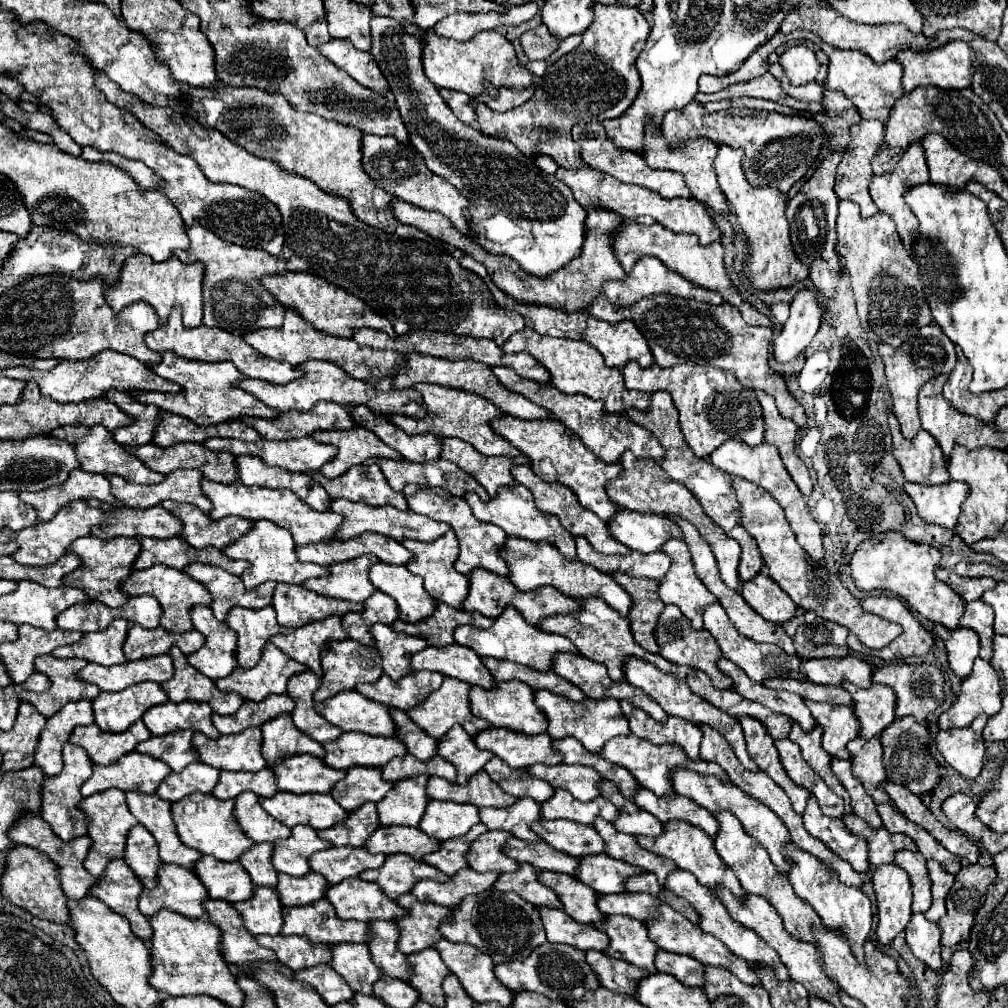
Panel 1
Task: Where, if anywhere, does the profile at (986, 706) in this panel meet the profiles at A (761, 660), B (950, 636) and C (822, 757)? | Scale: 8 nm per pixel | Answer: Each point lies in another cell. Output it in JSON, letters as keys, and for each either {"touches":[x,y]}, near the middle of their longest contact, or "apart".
{"A":"apart","B":{"touches":[972,668]},"C":"apart"}

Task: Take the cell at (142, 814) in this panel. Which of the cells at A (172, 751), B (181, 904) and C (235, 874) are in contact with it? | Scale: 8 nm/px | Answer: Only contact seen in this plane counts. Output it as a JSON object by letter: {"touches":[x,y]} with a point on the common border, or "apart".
{"A":"apart","B":{"touches":[178,865]},"C":{"touches":[195,862]}}

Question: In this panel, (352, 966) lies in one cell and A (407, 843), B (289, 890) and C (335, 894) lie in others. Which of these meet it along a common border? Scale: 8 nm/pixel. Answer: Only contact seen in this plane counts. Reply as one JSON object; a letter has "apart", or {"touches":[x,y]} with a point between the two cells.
{"A":"apart","B":"apart","C":"apart"}

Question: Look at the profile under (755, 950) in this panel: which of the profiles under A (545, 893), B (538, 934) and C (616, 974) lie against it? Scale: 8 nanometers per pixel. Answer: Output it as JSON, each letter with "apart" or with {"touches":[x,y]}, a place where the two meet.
{"A":"apart","B":"apart","C":"apart"}

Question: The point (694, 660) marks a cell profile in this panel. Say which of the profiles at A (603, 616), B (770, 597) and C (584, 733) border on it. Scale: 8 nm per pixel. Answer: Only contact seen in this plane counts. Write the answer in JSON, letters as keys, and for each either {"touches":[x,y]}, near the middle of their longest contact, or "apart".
{"A":{"touches":[673,662]},"B":"apart","C":"apart"}

